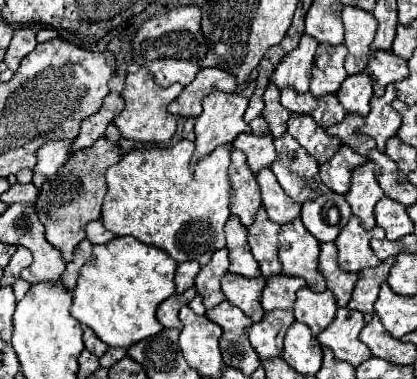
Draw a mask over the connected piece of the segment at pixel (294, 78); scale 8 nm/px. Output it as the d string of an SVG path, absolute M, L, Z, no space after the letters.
M303 35L297 49L287 53L281 63L275 67L271 81L279 87L285 89L287 85L295 87L295 91L305 93L309 91L309 81L311 81L311 69L315 61L315 51L317 51L317 41L311 35Z

